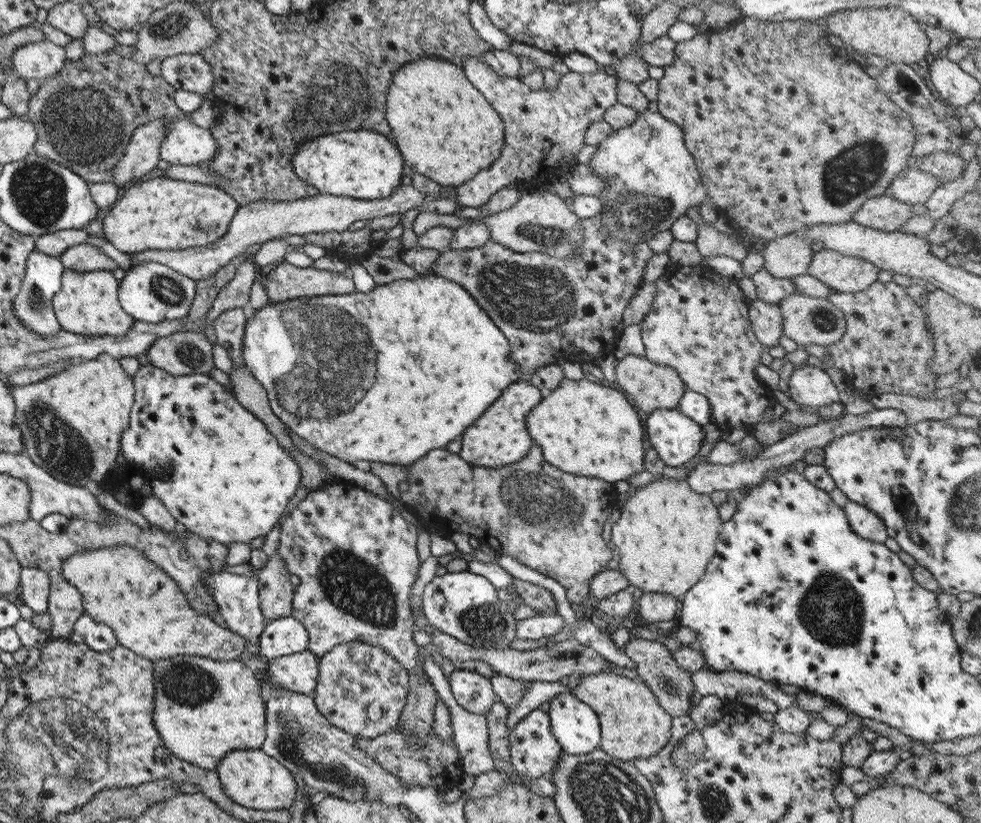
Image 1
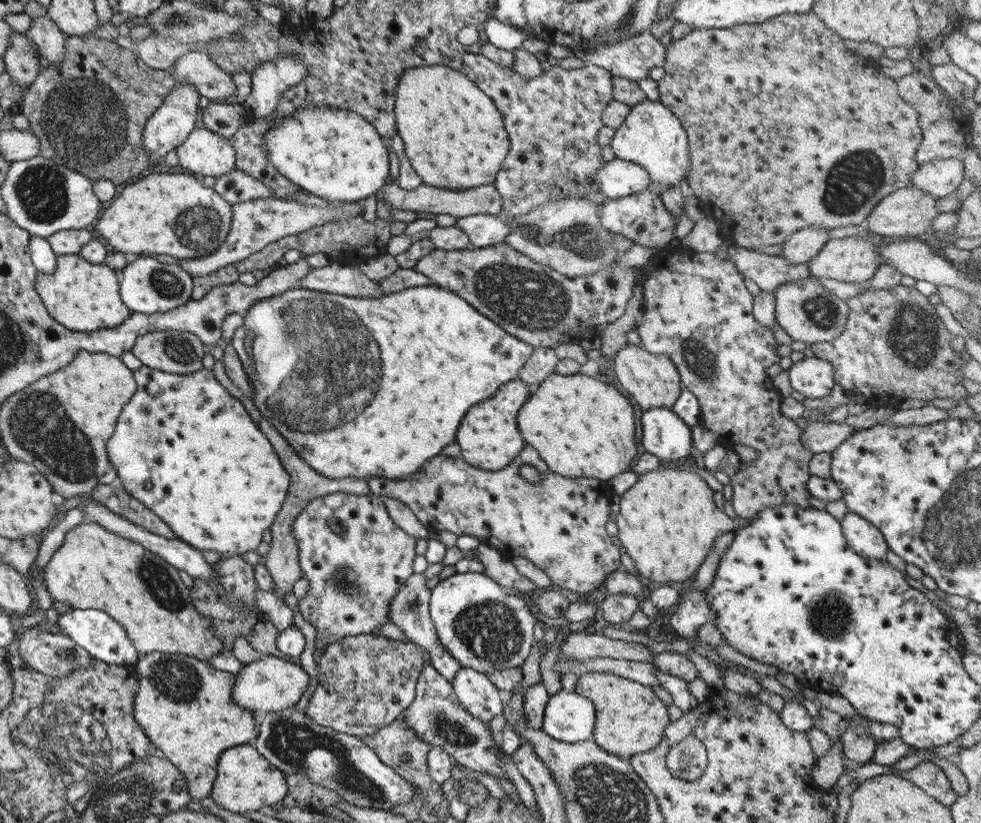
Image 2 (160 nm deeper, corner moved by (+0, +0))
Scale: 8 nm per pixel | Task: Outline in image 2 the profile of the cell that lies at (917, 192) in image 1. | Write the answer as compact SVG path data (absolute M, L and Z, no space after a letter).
M963 157L933 158L918 165L906 186L918 188L937 199L952 194L963 178L962 159Z

